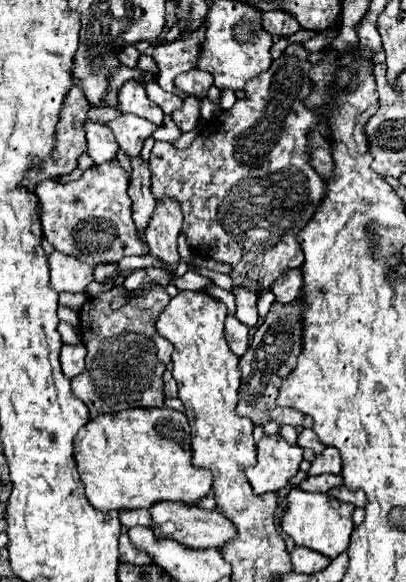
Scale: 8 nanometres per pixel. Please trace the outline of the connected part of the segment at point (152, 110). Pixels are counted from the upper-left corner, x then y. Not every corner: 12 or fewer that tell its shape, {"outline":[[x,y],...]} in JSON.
{"outline":[[137,81],[123,83],[119,109],[155,125],[163,111],[147,99]]}

